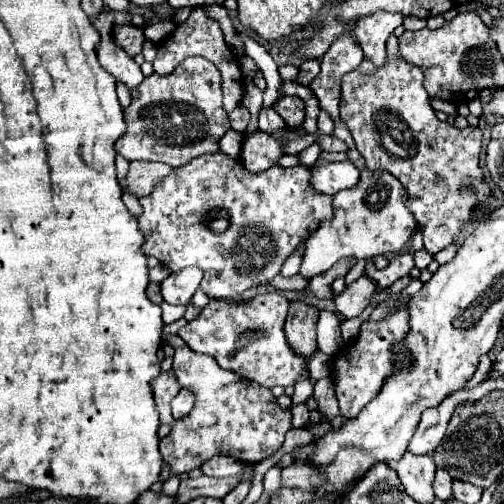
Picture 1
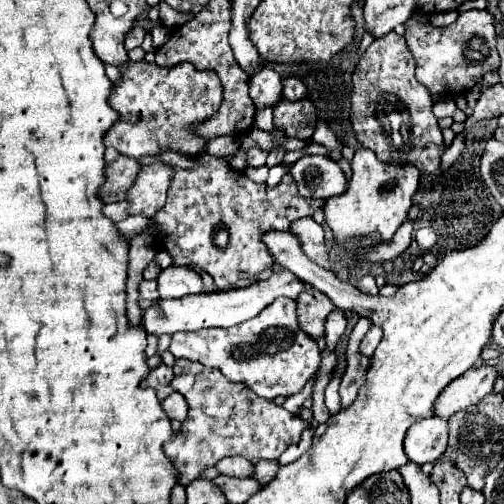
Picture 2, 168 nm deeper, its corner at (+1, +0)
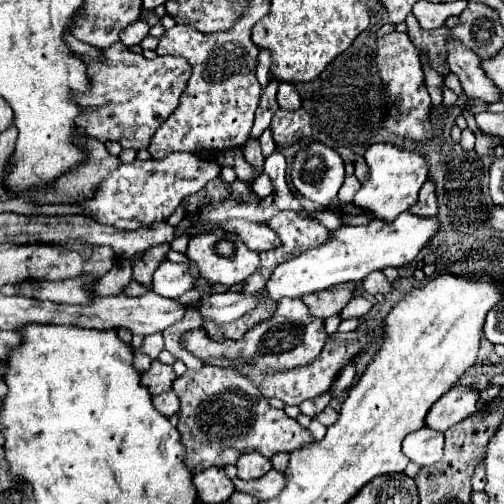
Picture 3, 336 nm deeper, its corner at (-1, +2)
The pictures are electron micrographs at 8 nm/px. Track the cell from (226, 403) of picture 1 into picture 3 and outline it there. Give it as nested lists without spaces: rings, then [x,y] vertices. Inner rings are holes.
[[[205,365],[197,373],[187,371],[185,375],[175,379],[173,391],[181,403],[177,429],[181,433],[181,443],[187,449],[185,463],[187,463],[187,467],[193,469],[193,473],[201,473],[209,467],[235,465],[237,459],[249,451],[257,451],[257,453],[263,453],[265,457],[273,457],[275,453],[281,453],[281,451],[291,453],[303,445],[313,443],[313,437],[305,427],[301,427],[295,419],[287,417],[285,411],[273,409],[269,405],[269,401],[259,393],[259,389],[247,377],[243,377],[241,373],[237,373],[233,369],[215,369],[215,367]]]

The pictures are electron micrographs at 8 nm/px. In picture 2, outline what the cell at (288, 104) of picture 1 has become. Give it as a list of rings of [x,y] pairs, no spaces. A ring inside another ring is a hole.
[[[307,97],[299,101],[281,99],[275,105],[273,115],[275,115],[275,127],[285,127],[287,137],[295,137],[303,141],[311,139],[315,131],[317,115],[315,115],[313,103]]]

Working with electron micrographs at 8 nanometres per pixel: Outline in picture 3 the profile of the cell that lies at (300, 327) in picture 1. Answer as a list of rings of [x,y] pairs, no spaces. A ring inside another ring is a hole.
[[[339,283],[333,285],[331,289],[325,289],[323,293],[303,295],[301,299],[315,317],[327,319],[331,315],[341,313],[341,309],[353,299],[353,295],[355,295],[355,283]]]

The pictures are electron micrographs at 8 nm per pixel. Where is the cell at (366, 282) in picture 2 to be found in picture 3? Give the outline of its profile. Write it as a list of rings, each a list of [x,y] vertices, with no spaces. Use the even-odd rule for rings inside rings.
[[[383,271],[379,273],[369,273],[365,279],[363,279],[363,287],[369,295],[387,295],[391,291],[391,281],[383,275]]]

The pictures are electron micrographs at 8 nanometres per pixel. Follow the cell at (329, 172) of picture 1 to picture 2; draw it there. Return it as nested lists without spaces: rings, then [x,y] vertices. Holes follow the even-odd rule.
[[[303,155],[291,167],[291,175],[303,197],[329,199],[333,195],[343,195],[347,189],[345,173],[327,155]]]

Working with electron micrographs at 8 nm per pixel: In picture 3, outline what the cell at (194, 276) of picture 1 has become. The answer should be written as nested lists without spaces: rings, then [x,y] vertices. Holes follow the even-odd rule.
[[[165,259],[159,263],[153,275],[153,291],[171,299],[189,291],[193,283],[195,283],[195,277],[189,273],[187,263],[171,263]]]

